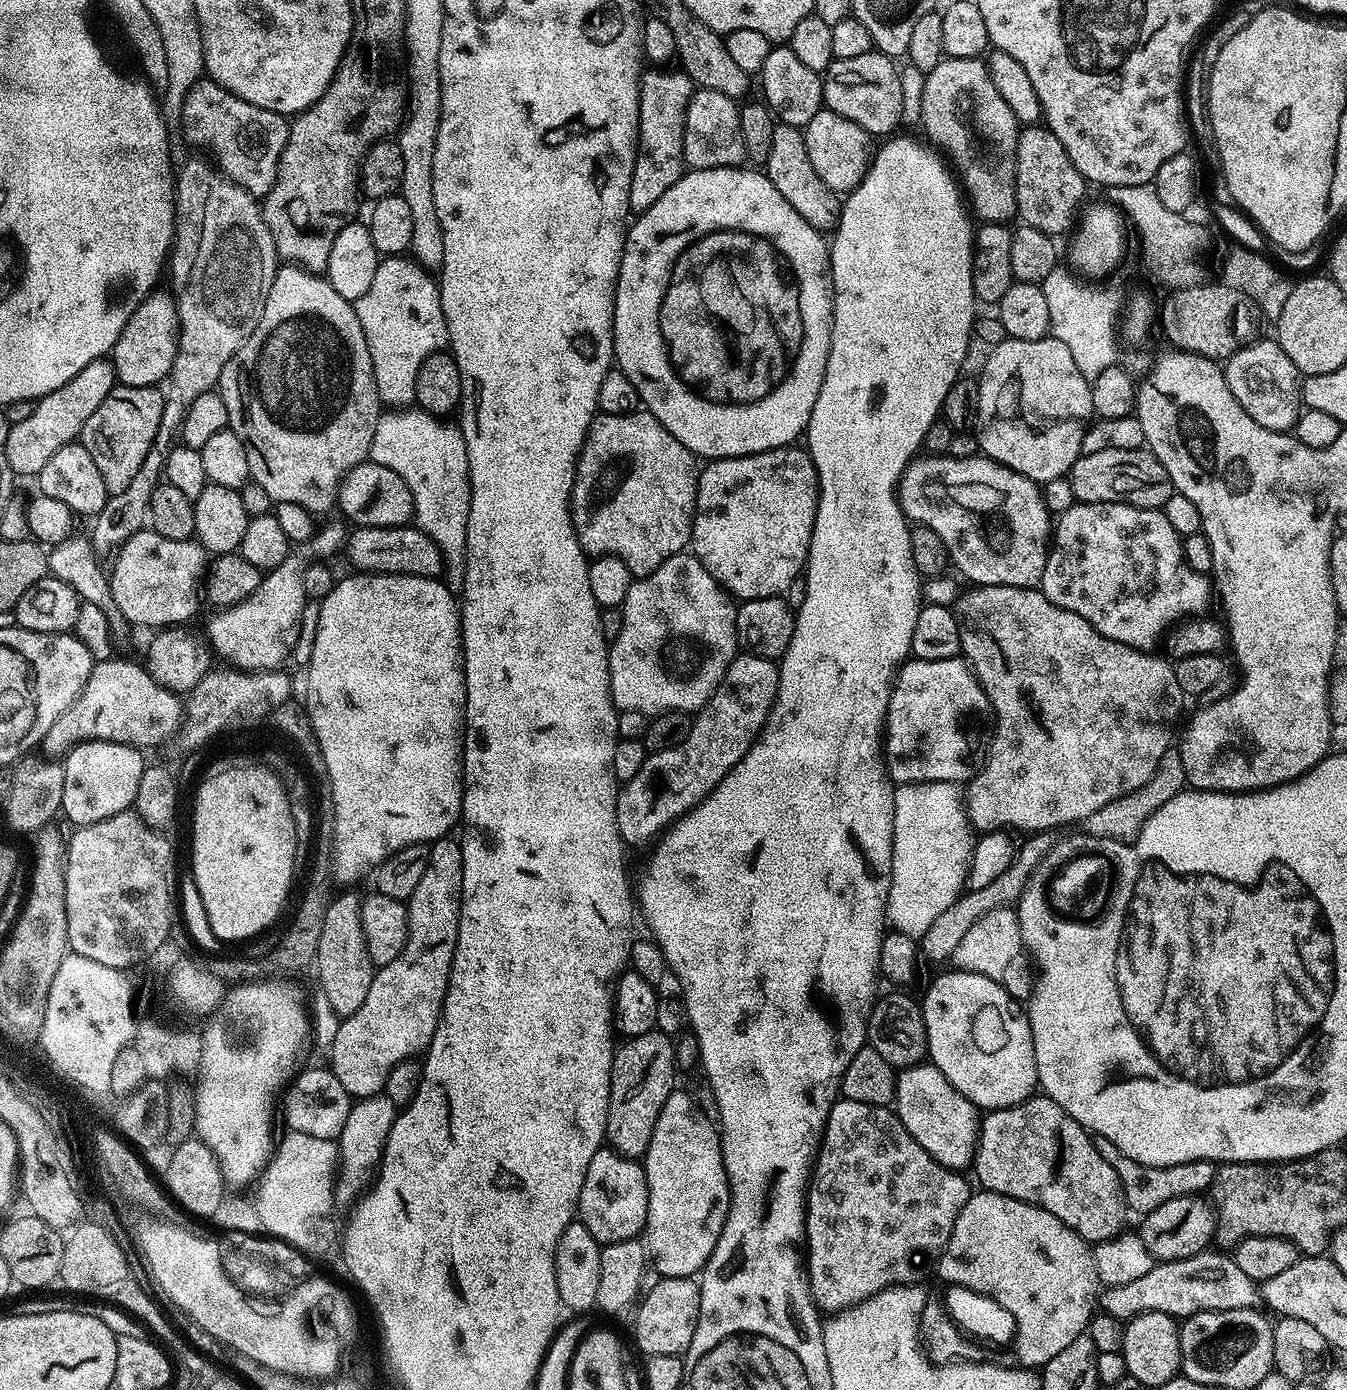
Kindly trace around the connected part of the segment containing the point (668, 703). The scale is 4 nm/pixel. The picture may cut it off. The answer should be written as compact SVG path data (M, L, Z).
M688 550L666 558L666 562L650 575L633 579L622 605L622 634L611 641L608 650L610 690L617 709L620 712L638 710L649 718L662 712L699 712L722 682L732 659L738 655L736 609L733 597Z

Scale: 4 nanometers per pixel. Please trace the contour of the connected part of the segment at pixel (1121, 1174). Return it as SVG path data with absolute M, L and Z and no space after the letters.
M1092 1136L1094 1146L1110 1166L1114 1166L1114 1174L1118 1174L1118 1182L1122 1186L1124 1202L1129 1213L1147 1214L1158 1210L1165 1202L1174 1198L1200 1196L1207 1193L1216 1177L1217 1165L1210 1160L1195 1160L1194 1162L1178 1162L1178 1166L1142 1166L1142 1162L1134 1162L1134 1158L1126 1158L1110 1138Z

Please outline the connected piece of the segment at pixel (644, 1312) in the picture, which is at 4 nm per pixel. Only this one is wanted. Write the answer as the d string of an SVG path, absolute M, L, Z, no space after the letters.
M693 1277L657 1279L652 1289L643 1293L636 1312L636 1344L645 1357L658 1354L683 1356L694 1338L700 1317L700 1285Z

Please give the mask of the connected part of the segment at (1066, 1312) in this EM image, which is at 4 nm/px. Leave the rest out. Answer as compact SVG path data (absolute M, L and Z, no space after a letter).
M987 1190L973 1191L972 1197L966 1202L966 1206L962 1206L962 1210L954 1222L954 1230L950 1234L950 1242L946 1242L944 1253L940 1255L938 1272L939 1268L940 1276L945 1280L945 1285L968 1287L978 1294L989 1296L994 1302L998 1302L999 1306L1004 1307L1013 1315L1014 1322L1016 1323L1014 1345L1016 1344L1016 1356L1020 1359L1017 1361L1029 1370L1043 1369L1044 1364L1050 1362L1050 1358L1055 1358L1064 1347L1070 1346L1070 1342L1074 1342L1074 1338L1087 1333L1088 1323L1091 1322L1092 1317L1098 1311L1098 1297L1102 1292L1098 1270L1094 1266L1092 1248L1087 1240L1082 1239L1074 1230L1070 1230L1070 1226L1066 1226L1066 1222L1062 1222L1062 1218L1054 1218L1054 1214L1050 1214L1050 1210L1027 1204L1026 1201L1019 1200L1018 1198L1010 1198L1006 1194L998 1194L997 1192L989 1192Z

